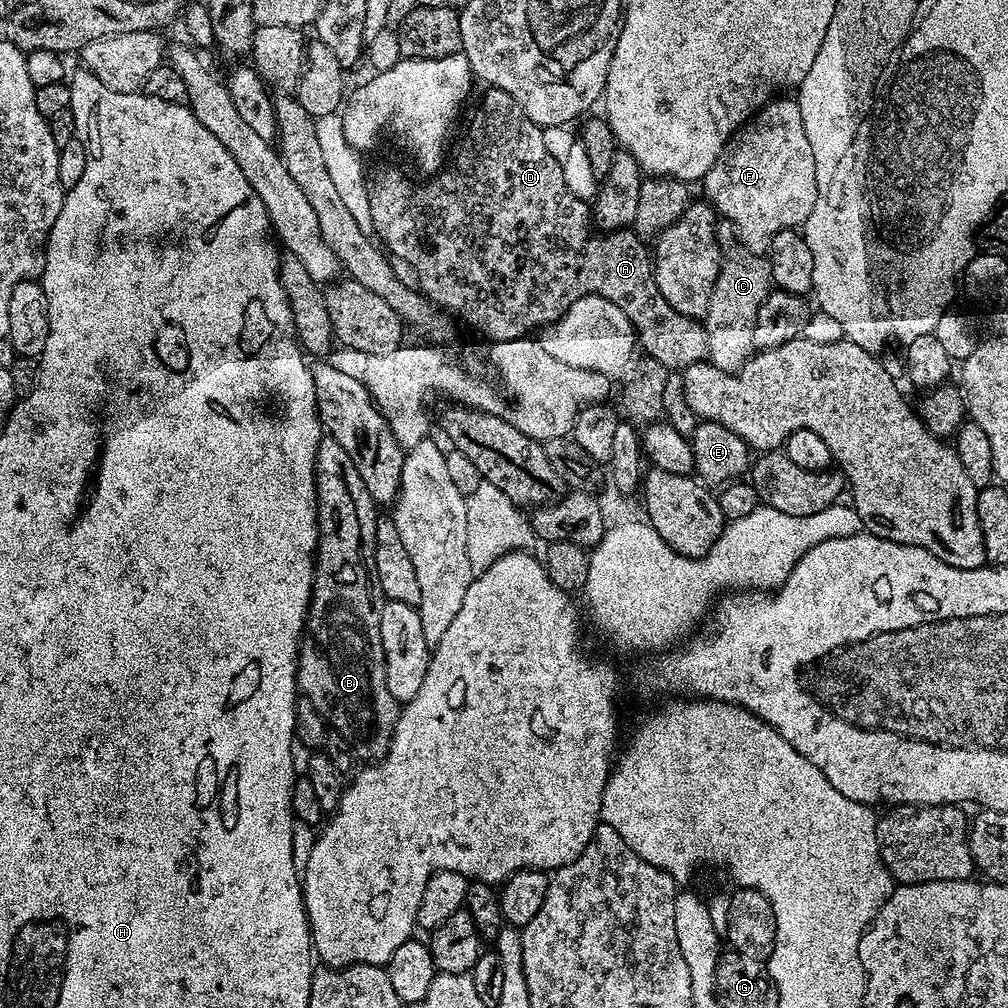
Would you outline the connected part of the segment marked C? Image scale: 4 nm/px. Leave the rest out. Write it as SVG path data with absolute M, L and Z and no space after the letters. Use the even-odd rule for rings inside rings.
M740 250L737 256L721 259L718 282L710 294L708 312L702 317L708 338L708 360L724 372L740 371L754 355L754 328L759 307L773 291L772 271L763 255Z

